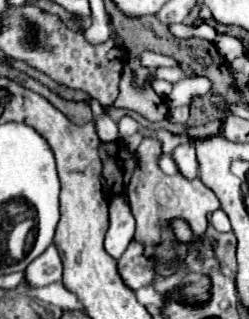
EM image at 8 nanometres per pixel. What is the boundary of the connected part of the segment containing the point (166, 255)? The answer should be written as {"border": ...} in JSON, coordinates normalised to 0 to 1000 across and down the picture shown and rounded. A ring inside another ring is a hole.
{"border":[[[578,448],[546,473],[554,517],[522,555],[506,618],[514,618],[522,661],[546,687],[538,749],[562,755],[562,768],[578,774],[578,806],[627,818],[618,824],[627,862],[699,862],[699,856],[731,856],[731,824],[747,812],[755,781],[811,768],[827,712],[835,712],[835,674],[851,674],[867,655],[884,655],[884,630],[803,561],[755,567],[747,555],[723,555],[723,549],[667,549],[635,524],[643,486],[651,486],[651,467],[635,448]],[[707,687],[747,693],[747,705],[771,718],[787,755],[731,762],[707,749],[707,737],[691,730],[691,705],[683,705]]]}

